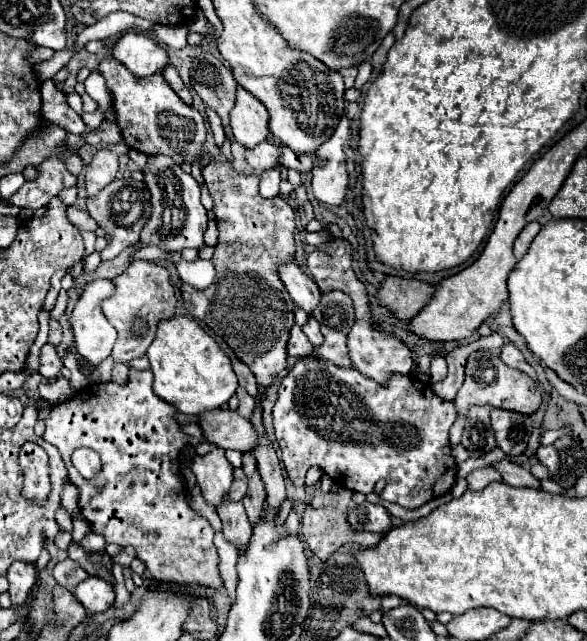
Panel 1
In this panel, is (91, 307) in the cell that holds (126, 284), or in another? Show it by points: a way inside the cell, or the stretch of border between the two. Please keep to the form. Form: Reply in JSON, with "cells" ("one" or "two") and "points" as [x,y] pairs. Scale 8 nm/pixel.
{"cells":"two","points":[[111,356],[112,350],[116,346],[118,333],[103,313],[102,304],[105,299],[115,294],[116,285],[114,278]]}

